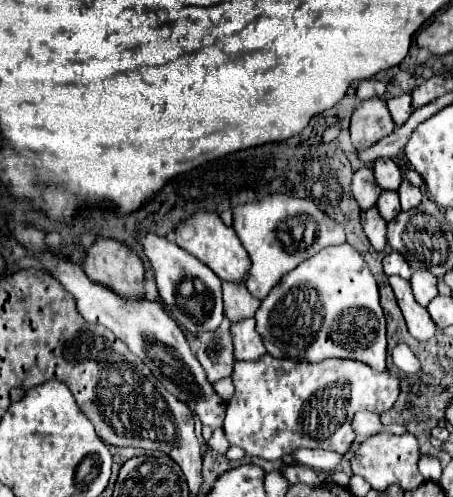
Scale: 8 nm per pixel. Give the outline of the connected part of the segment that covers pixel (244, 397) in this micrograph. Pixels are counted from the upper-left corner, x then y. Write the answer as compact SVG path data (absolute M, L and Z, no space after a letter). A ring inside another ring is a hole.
M262 355L258 361L236 361L234 373L234 397L228 401L224 433L230 445L244 449L250 457L260 457L268 461L278 461L284 455L308 447L308 449L326 449L336 453L346 453L354 441L354 431L350 427L354 413L372 411L376 415L386 413L400 391L398 379L390 373L376 373L368 365L350 361L350 359L324 359L320 363L276 359L272 355Z

